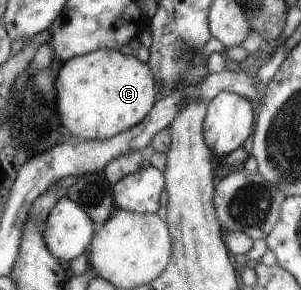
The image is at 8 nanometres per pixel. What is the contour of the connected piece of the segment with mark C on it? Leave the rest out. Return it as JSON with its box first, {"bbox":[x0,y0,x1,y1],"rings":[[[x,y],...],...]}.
{"bbox":[55,48,158,141],"rings":[[[107,48],[65,61],[56,74],[55,91],[61,125],[89,141],[111,139],[135,127],[158,101],[154,70],[137,56]]]}

